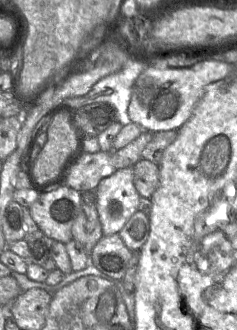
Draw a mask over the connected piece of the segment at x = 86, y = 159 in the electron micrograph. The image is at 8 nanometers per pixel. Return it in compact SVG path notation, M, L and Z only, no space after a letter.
M101 150L84 152L69 170L64 184L80 192L95 191L99 182L116 170L111 153Z

